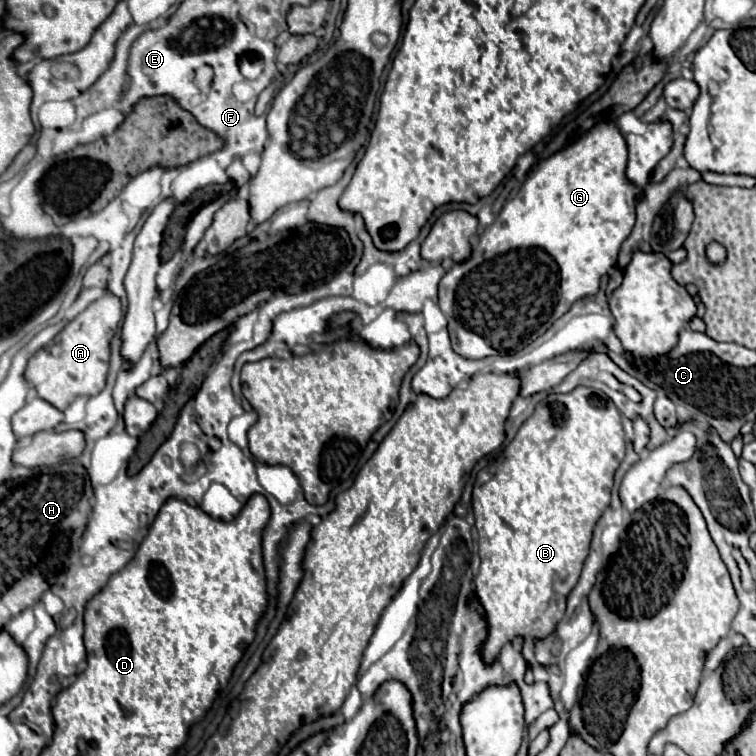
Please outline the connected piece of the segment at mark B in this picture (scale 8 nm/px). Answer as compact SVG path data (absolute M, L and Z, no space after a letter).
M577 386L575 390L571 390L567 394L549 394L545 400L541 400L535 406L535 412L521 424L521 428L519 428L517 436L513 438L513 442L497 456L497 460L493 460L489 466L478 473L471 504L473 504L473 512L475 512L475 528L479 532L479 558L481 558L479 574L475 576L475 592L479 596L479 602L485 606L487 620L489 620L489 638L487 638L487 642L483 646L483 660L485 662L493 662L499 656L501 648L507 642L515 640L519 634L525 636L525 638L535 640L535 638L545 638L547 634L551 634L555 630L555 624L565 614L567 594L577 584L583 562L585 562L585 558L589 554L589 542L591 542L593 526L597 524L603 510L609 506L611 488L613 488L613 474L615 474L619 462L623 460L623 456L625 456L625 432L623 432L619 410L611 402L611 398L607 398L603 394L597 394L593 388Z

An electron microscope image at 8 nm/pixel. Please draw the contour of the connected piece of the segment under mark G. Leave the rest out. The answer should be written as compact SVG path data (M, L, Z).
M613 122L595 124L577 142L539 162L517 196L503 206L495 222L483 232L471 260L453 264L439 282L439 308L447 318L451 346L459 356L481 360L511 352L511 344L517 350L533 332L543 326L549 328L577 300L599 292L601 276L615 268L619 246L635 224L635 196L639 188L625 178L625 166L627 144Z

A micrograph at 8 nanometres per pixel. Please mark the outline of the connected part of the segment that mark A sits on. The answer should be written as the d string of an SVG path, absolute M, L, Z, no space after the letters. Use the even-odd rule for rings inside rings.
M105 294L73 318L47 346L33 354L25 370L25 380L37 390L37 396L57 410L65 410L77 396L97 396L105 388L111 354L109 344L119 328L121 316L119 298Z

